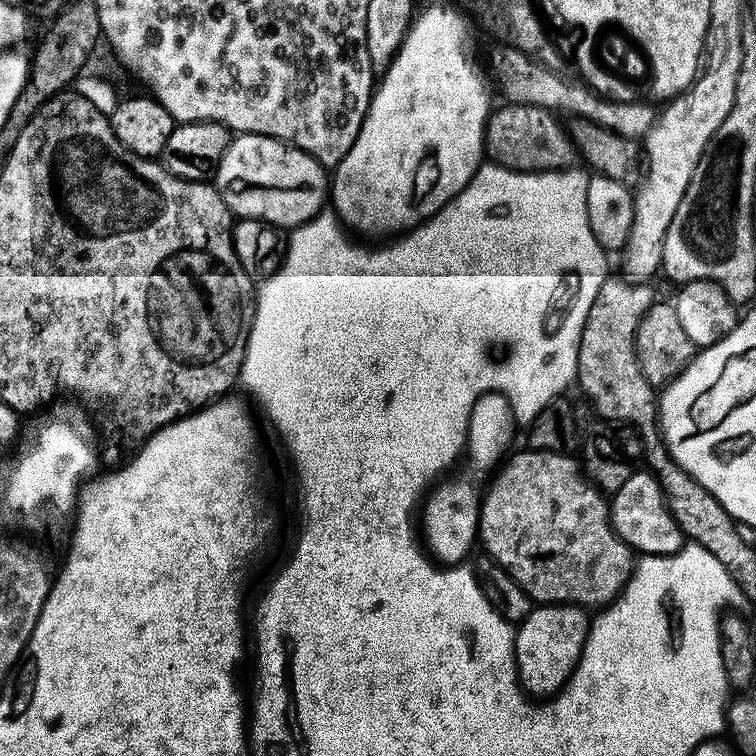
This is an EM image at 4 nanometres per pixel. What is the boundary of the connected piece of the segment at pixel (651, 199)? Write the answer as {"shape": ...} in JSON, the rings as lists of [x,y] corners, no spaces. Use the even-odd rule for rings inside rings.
{"shape":[[[713,49],[707,53],[705,70],[696,78],[692,87],[674,101],[650,127],[644,136],[644,177],[635,191],[633,204],[635,218],[631,233],[622,252],[625,272],[636,280],[649,279],[662,266],[661,254],[665,231],[672,224],[673,215],[688,189],[689,180],[697,162],[704,155],[717,130],[721,128],[726,115],[733,108],[734,90],[737,86],[738,67],[741,54]]]}

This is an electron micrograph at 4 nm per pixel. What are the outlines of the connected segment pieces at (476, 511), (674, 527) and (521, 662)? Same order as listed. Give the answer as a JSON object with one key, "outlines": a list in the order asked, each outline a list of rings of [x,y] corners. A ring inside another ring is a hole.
{"outlines":[[[[441,479],[427,493],[426,499],[423,501],[424,528],[422,524],[422,540],[426,545],[427,551],[441,565],[456,566],[461,562],[467,561],[464,559],[467,558],[468,551],[472,548],[472,543],[477,543],[482,496],[479,491],[476,493],[476,488],[470,481],[448,479]]],[[[636,470],[622,487],[611,493],[608,517],[613,530],[626,542],[633,553],[646,556],[669,556],[683,548],[686,537],[670,514],[655,476],[647,470]]],[[[546,604],[533,607],[531,614],[521,620],[516,634],[516,673],[520,675],[520,687],[532,698],[551,698],[567,684],[580,661],[584,643],[588,637],[590,616],[575,604]]]]}

